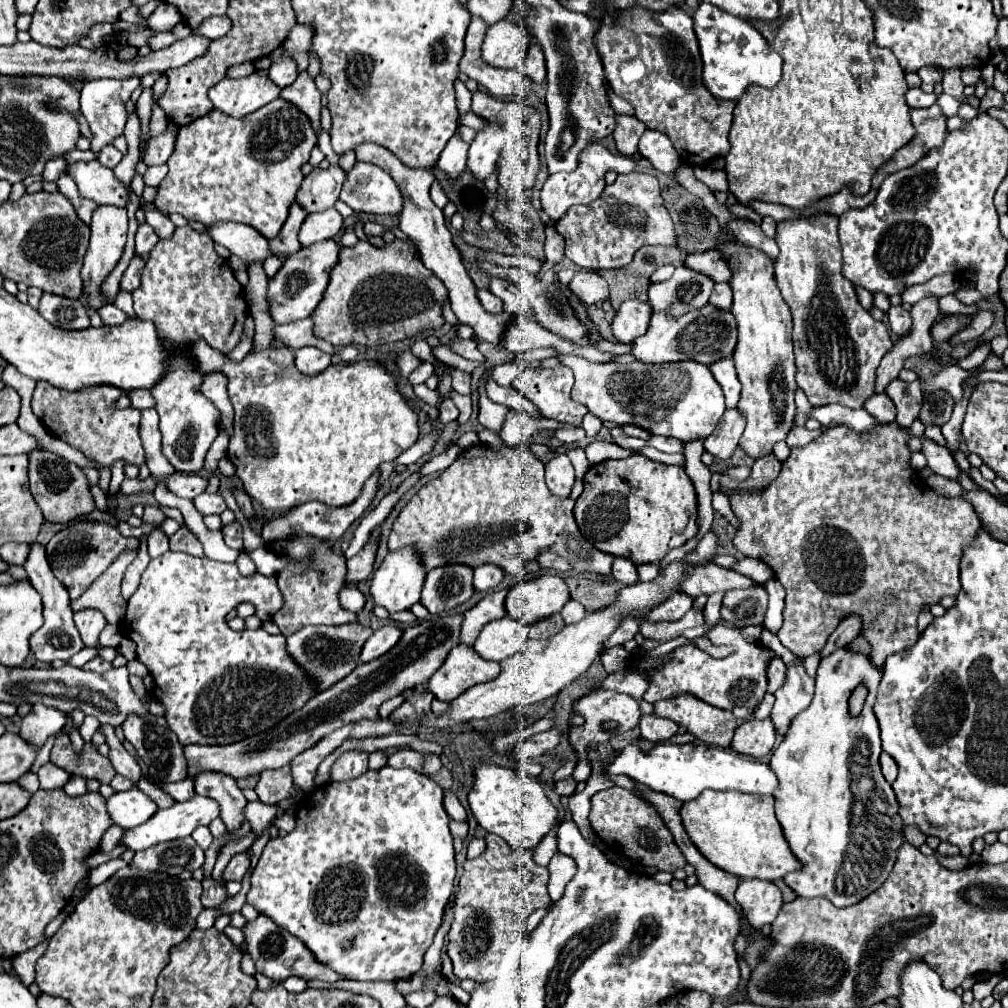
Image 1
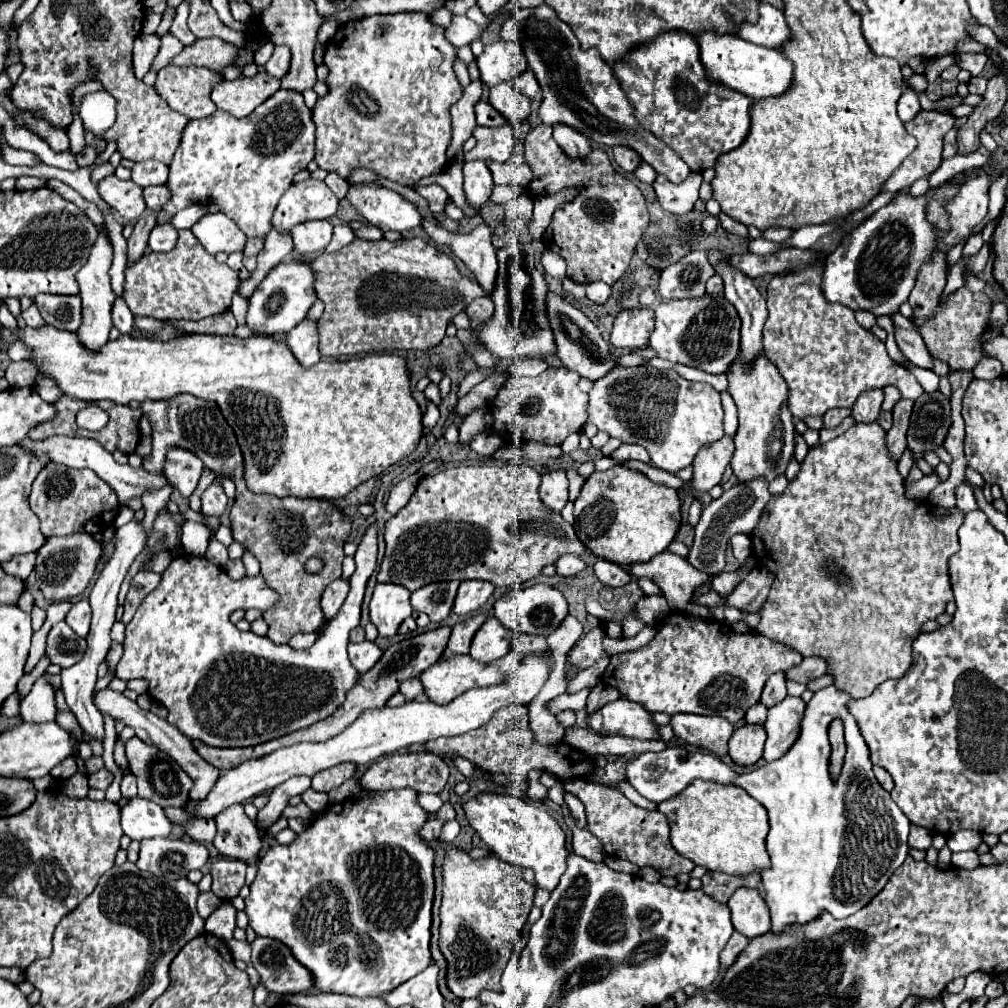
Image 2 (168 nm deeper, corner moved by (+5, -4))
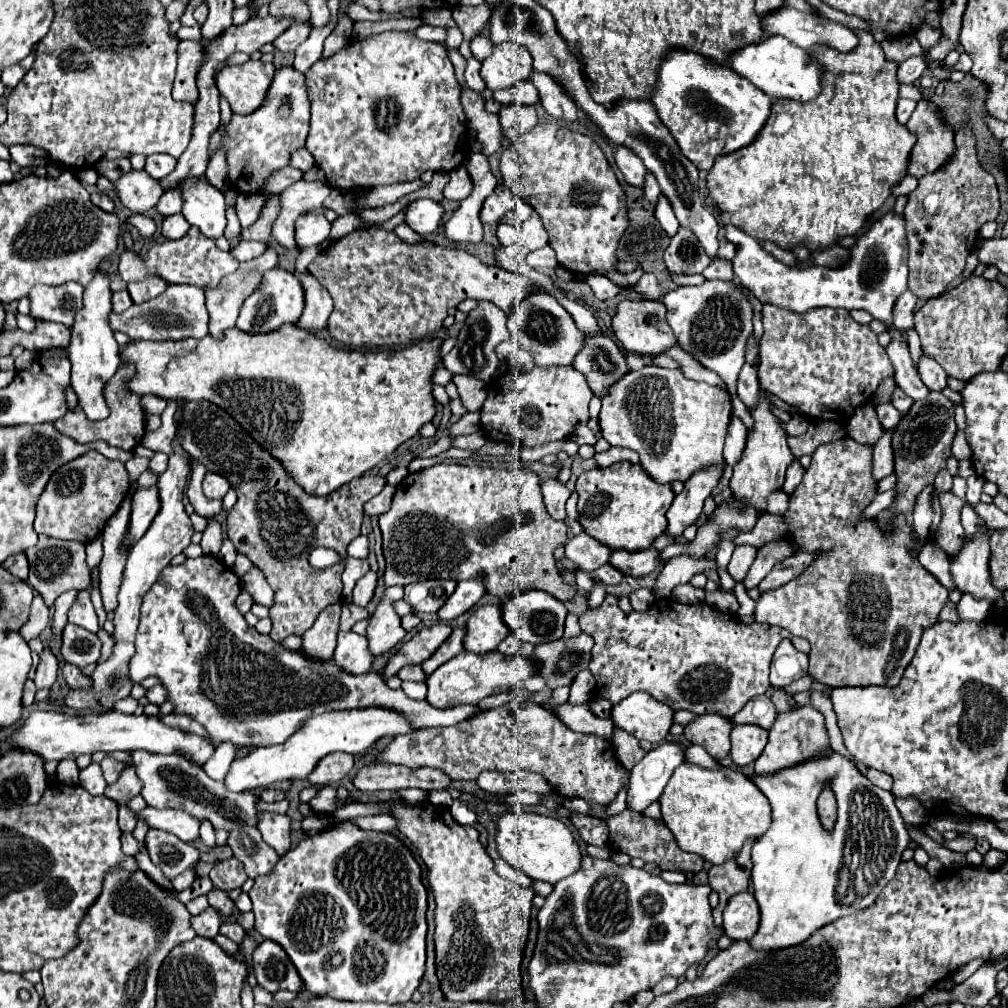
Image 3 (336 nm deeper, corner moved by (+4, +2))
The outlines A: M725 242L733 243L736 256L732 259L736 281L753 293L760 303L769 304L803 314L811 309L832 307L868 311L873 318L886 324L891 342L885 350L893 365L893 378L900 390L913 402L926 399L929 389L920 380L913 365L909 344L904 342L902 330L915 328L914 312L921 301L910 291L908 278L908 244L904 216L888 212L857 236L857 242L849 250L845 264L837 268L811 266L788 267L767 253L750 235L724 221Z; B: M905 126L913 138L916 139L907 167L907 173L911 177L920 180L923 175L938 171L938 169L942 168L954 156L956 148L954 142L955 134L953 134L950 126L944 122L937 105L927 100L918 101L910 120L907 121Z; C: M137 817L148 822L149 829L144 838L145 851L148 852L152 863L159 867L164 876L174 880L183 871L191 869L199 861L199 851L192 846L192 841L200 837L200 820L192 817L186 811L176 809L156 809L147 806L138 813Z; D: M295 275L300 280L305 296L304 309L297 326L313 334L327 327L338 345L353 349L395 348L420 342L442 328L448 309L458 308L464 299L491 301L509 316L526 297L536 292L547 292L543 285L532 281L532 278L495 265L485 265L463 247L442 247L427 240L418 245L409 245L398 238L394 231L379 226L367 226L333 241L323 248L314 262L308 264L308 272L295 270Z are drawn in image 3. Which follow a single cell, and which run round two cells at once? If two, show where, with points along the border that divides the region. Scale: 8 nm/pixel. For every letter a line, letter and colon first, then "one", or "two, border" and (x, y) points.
A: two, border (908, 287), (898, 296), (892, 308), (892, 322), (901, 330)
B: one
C: two, border (151, 828), (156, 827), (161, 830), (167, 830), (190, 844)
D: two, border (308, 272), (322, 285), (331, 297), (332, 309), (326, 321), (327, 326)

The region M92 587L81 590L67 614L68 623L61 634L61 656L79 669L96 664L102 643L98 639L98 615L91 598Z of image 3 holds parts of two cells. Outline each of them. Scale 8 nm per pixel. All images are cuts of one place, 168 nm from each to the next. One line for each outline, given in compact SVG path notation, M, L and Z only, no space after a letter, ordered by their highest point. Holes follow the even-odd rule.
M89 587L78 593L76 601L74 601L74 604L72 604L68 611L67 620L72 625L83 627L87 631L97 634L100 625L98 625L98 615L96 615L94 605L92 605L93 603L90 600L91 590L92 587Z
M67 623L61 636L61 656L65 661L82 670L100 659L102 643L97 634Z

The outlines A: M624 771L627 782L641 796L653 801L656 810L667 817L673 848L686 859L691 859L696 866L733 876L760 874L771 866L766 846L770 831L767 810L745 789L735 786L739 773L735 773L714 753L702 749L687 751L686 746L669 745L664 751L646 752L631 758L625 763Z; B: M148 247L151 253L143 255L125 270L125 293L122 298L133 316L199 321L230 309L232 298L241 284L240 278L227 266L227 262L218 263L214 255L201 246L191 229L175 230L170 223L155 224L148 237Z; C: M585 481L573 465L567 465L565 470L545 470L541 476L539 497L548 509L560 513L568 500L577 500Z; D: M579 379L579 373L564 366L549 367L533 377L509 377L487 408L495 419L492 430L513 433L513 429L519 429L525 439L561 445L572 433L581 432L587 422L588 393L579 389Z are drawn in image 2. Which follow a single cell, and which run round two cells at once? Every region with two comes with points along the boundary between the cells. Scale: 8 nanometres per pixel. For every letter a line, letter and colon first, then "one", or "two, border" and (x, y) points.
A: two, border (733, 784), (718, 784), (695, 779), (677, 796), (672, 796), (656, 804)
B: two, border (178, 230), (175, 243), (169, 250), (151, 252)
C: two, border (565, 469), (569, 484), (567, 488), (568, 499)
D: one

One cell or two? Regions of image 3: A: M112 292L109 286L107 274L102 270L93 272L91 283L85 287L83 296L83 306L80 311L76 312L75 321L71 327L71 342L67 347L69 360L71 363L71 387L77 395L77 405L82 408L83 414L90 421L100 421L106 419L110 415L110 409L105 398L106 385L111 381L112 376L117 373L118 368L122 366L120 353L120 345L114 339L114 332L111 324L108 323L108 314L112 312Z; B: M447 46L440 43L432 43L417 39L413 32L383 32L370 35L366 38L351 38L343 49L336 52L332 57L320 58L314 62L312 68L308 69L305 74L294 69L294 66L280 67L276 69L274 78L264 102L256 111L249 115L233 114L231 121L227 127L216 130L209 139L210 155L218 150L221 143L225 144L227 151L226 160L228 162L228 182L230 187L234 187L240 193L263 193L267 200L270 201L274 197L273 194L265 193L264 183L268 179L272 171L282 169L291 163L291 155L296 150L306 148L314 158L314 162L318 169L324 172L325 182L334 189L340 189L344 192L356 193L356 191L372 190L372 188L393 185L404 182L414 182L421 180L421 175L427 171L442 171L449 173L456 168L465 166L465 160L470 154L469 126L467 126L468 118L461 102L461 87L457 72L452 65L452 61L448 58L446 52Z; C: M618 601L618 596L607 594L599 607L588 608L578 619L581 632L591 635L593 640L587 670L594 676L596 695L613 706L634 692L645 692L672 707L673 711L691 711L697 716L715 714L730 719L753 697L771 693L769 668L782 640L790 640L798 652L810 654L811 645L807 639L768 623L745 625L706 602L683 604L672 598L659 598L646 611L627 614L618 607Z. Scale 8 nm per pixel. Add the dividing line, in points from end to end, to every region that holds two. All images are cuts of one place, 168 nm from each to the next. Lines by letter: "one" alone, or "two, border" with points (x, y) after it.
A: one
B: two, border (305, 74), (304, 84), (310, 103), (309, 128), (304, 144), (305, 147)
C: one

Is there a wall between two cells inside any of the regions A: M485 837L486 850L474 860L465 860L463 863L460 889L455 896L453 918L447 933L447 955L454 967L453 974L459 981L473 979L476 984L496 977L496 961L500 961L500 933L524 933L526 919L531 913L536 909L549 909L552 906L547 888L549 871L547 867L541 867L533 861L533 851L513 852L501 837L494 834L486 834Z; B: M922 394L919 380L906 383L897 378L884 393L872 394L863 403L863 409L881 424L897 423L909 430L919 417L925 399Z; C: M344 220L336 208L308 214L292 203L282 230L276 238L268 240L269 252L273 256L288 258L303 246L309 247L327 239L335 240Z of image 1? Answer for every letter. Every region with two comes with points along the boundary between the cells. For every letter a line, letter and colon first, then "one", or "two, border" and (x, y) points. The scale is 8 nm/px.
A: one
B: two, border (885, 391), (885, 394), (895, 407), (895, 422)
C: two, border (308, 214), (303, 219), (298, 232), (299, 243), (302, 246)

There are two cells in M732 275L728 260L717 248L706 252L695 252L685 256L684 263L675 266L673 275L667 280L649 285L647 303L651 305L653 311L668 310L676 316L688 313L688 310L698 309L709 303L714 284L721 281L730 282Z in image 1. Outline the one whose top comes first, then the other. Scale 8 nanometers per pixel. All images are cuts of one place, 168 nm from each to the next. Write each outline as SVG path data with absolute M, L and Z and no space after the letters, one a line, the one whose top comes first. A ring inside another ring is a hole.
M717 248L706 252L695 252L685 256L684 264L690 269L707 274L715 283L732 280L732 269L728 260Z
M679 264L667 280L649 285L647 303L653 311L668 310L676 316L688 313L709 303L714 284L707 274Z

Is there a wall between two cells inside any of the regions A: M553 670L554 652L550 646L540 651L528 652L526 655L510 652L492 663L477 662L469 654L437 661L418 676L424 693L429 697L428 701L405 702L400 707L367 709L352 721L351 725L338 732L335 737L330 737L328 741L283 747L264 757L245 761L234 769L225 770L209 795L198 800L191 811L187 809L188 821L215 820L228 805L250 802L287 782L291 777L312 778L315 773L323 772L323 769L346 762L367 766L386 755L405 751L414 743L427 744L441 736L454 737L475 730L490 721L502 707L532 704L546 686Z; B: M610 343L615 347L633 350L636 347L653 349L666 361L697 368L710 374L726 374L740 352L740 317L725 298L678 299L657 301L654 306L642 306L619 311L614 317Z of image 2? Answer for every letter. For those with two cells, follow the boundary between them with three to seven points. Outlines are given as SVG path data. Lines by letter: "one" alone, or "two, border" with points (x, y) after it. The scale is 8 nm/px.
A: two, border (523, 655), (503, 676), (501, 682), (468, 689), (447, 704), (436, 704), (429, 700)
B: two, border (653, 306), (654, 322), (653, 329), (648, 337), (648, 345)

